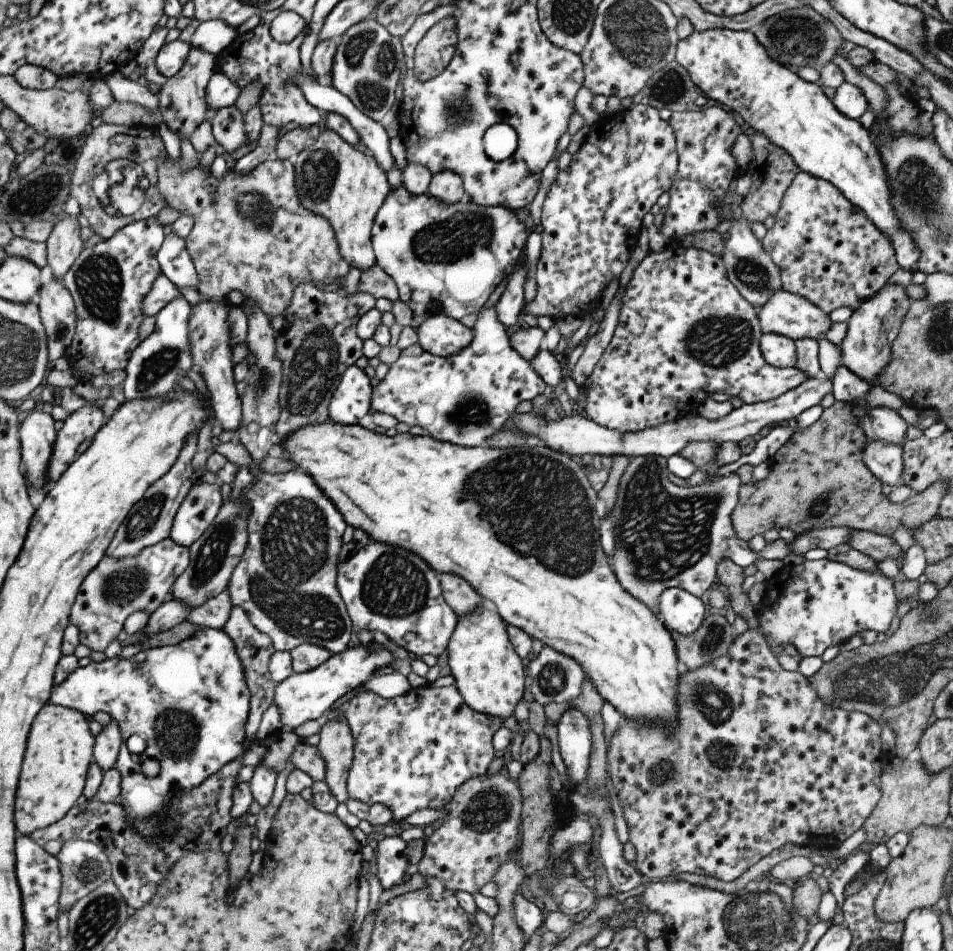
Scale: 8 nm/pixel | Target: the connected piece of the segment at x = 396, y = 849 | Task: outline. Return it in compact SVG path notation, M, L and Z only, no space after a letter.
M399 837L382 838L375 841L375 870L377 880L383 889L403 884L412 867L405 856L406 843Z

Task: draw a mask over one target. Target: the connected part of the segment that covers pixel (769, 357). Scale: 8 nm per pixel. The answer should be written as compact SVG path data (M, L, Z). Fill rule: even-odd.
M762 333L758 340L762 360L777 368L795 367L797 362L793 340L775 333Z

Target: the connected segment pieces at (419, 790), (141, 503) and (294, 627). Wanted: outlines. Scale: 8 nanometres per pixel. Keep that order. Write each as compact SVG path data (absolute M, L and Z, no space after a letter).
M424 684L410 688L403 696L390 699L381 698L373 692L359 692L339 708L333 708L327 718L345 718L353 736L352 763L346 776L348 798L369 806L377 802L383 804L391 812L393 822L403 820L415 810L448 807L453 792L465 780L485 775L489 762L494 758L493 733L502 726L501 718L485 716L467 708L454 684L437 688Z
M195 432L185 436L185 442L183 442L183 446L179 450L175 464L172 464L171 468L159 480L155 480L143 492L143 496L129 508L128 514L125 515L125 520L121 521L115 534L111 537L104 556L109 556L109 558L135 556L135 554L141 552L141 548L153 546L159 540L168 538L177 508L183 502L183 498L187 496L187 492L189 492L189 488L192 485L191 474L193 468L191 468L191 457L195 454L196 440L197 434Z
M238 467L229 486L227 502L241 500L249 508L247 544L225 588L231 606L239 606L247 614L253 628L269 637L275 651L290 652L297 645L312 643L315 646L321 645L331 655L343 652L348 648L347 642L352 633L349 614L337 592L337 573L334 573L342 546L341 535L346 526L343 516L323 496L311 476L299 469L277 474L249 474L248 468Z

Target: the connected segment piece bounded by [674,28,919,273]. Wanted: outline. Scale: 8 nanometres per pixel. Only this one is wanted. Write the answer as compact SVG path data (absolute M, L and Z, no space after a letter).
M714 28L691 32L675 44L674 61L704 94L721 107L735 111L749 126L761 132L773 146L785 150L799 171L827 180L854 204L873 226L889 236L898 265L917 271L919 250L913 236L901 228L889 196L879 150L857 120L843 116L825 97L820 85L807 82L767 56L749 30Z

